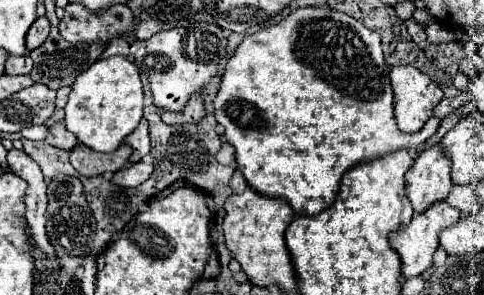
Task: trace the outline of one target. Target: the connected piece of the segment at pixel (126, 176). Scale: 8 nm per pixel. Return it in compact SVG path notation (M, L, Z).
M136 162L136 164L128 164L126 168L118 170L114 176L112 176L112 182L118 184L118 186L124 186L124 188L130 188L130 186L140 186L142 182L146 182L152 174L154 166L152 162Z

